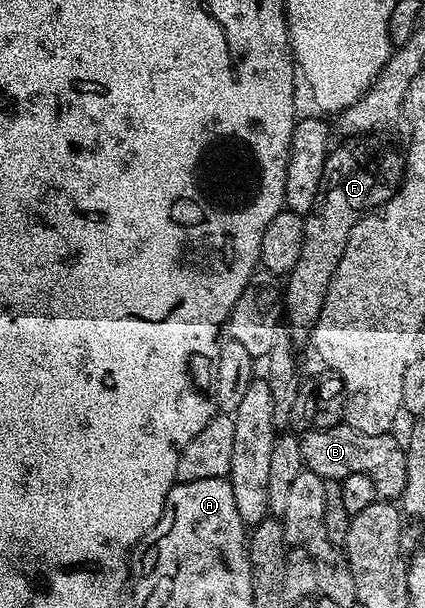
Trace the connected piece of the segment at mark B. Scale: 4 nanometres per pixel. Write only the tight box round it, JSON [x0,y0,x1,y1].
[300,424,407,500]

